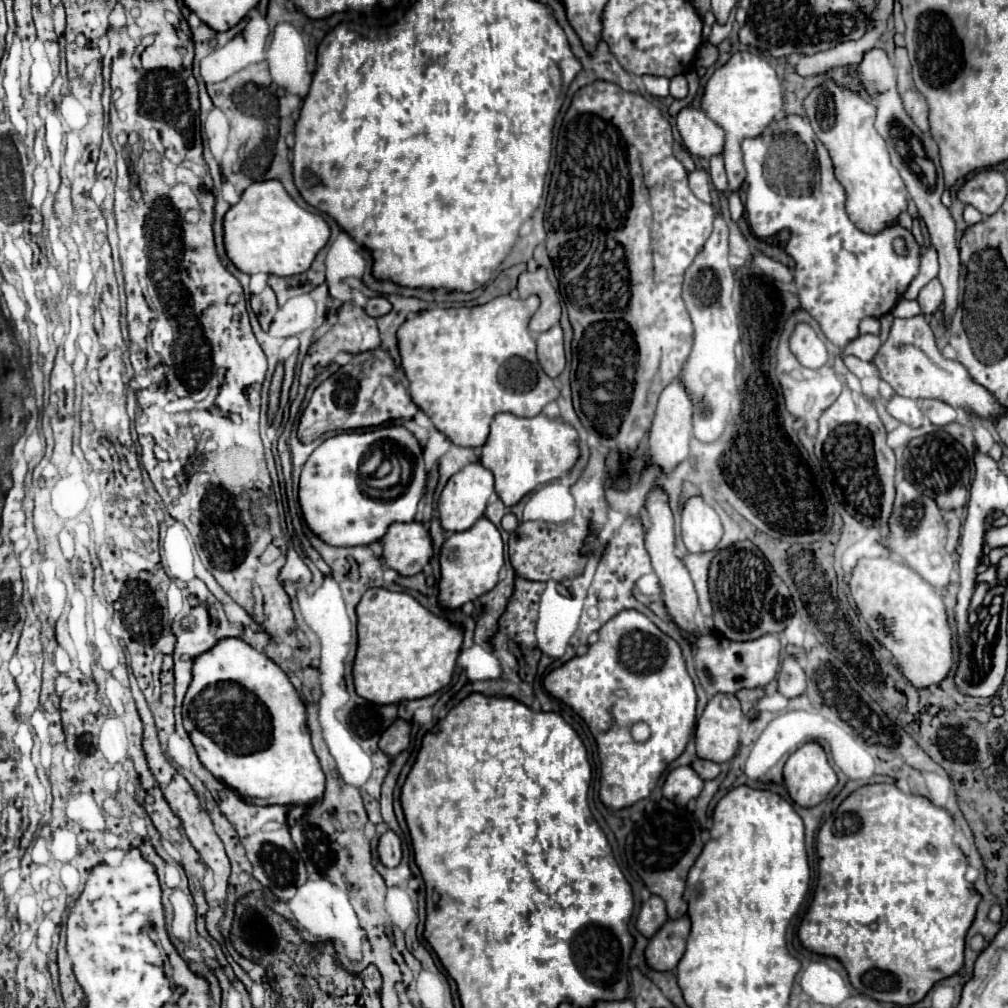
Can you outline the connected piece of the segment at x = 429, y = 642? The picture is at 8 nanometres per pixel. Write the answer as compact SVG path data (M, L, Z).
M368 589L356 605L358 651L352 667L356 693L376 705L428 697L452 679L462 645L462 629L432 615L408 593Z

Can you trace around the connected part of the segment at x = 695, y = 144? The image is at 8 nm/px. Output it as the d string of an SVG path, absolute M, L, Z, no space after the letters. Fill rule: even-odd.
M690 105L684 107L676 117L676 127L680 131L684 147L690 153L704 159L722 153L724 133L712 119L708 119L702 109L694 109Z

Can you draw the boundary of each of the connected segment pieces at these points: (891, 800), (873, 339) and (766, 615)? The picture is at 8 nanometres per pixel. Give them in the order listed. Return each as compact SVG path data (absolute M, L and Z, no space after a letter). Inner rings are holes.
M888 783L864 785L864 787L856 789L852 795L848 795L840 803L840 807L826 819L826 823L820 827L818 837L816 837L816 849L818 849L816 853L818 853L818 869L820 869L818 889L816 889L816 895L814 895L814 901L808 909L808 913L804 917L804 923L798 929L798 937L804 943L804 947L808 947L810 951L820 953L820 955L838 957L848 971L852 987L876 1001L896 1003L896 1005L914 1005L914 1003L922 1001L934 983L938 983L946 977L952 977L954 973L958 973L964 967L964 939L966 939L966 933L974 921L976 907L982 899L982 895L974 889L974 885L968 883L964 877L966 875L966 855L954 843L954 833L956 833L956 827L954 827L952 815L946 809L932 805L922 795L906 795L896 785L888 785Z
M862 335L862 337L858 337L856 341L852 341L852 343L844 349L844 353L846 353L846 355L856 355L856 357L862 359L862 361L872 361L874 353L878 351L878 345L882 345L882 341L880 341L878 335Z
M750 541L734 543L734 551L732 545L716 551L708 569L708 587L714 609L714 627L720 635L724 635L730 641L752 641L766 633L780 633L786 627L786 619L794 615L794 601L786 583L774 573L772 565L766 561L762 551Z

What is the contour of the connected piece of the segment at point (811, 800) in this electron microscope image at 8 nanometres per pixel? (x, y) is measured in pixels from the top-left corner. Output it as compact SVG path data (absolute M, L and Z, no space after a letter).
M806 743L788 757L784 785L800 807L814 807L828 797L836 785L836 773L818 743Z

